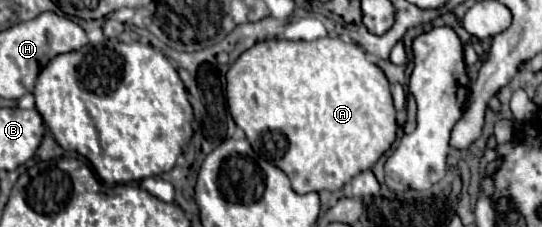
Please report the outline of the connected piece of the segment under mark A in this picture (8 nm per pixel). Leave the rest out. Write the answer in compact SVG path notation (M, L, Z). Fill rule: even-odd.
M321 37L315 41L279 41L279 39L265 39L255 43L251 49L243 51L239 55L239 59L229 67L227 71L227 103L229 103L229 111L233 115L233 121L237 123L237 127L241 127L253 147L255 153L259 153L261 157L265 157L269 163L273 163L275 167L279 167L289 179L291 185L297 193L309 193L309 191L335 191L341 189L345 183L349 183L355 175L359 175L361 171L371 169L377 159L391 147L391 143L395 141L395 107L393 107L393 97L391 97L391 89L389 89L389 81L385 77L385 73L367 59L365 51L353 43L353 41L343 41L341 37Z

